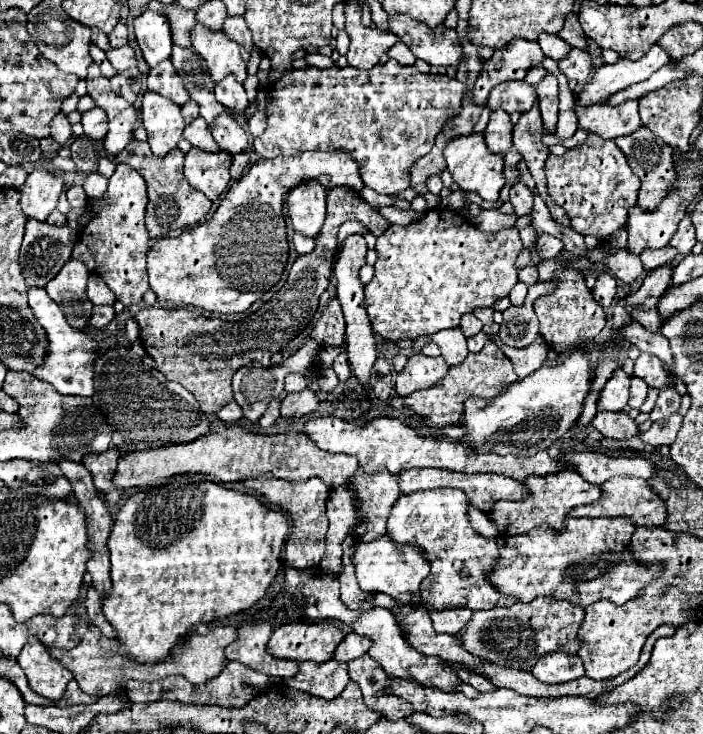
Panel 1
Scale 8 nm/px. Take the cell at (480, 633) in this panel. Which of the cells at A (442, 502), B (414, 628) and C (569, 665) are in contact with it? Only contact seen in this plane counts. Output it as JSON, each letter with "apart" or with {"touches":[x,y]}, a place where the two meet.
{"A":{"touches":[494,607]},"B":{"touches":[468,651]},"C":{"touches":[550,653]}}

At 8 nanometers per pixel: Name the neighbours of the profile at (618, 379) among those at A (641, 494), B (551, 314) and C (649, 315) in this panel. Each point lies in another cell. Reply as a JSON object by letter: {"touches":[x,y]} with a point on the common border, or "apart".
{"A":"apart","B":"apart","C":"apart"}

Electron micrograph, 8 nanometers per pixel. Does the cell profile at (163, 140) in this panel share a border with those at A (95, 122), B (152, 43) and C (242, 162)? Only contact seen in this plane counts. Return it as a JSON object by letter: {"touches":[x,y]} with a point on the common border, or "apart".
{"A":"apart","B":"apart","C":"apart"}

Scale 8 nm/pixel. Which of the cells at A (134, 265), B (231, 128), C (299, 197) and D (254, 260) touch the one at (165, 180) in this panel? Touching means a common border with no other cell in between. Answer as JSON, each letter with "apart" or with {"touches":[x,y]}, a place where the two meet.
{"A":{"touches":[145,189]},"B":"apart","C":"apart","D":{"touches":[193,225]}}

